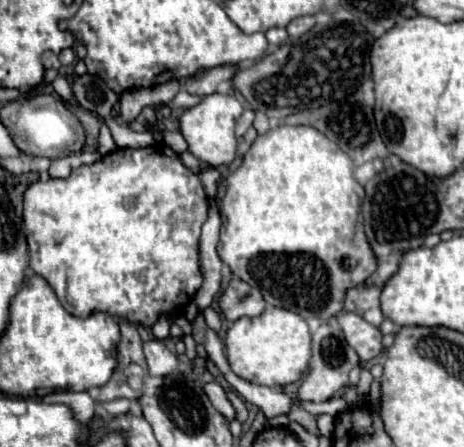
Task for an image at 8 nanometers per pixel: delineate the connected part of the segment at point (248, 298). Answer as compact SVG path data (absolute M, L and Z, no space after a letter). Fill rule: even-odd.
M233 278L219 302L219 308L231 322L239 320L241 316L259 316L265 310L265 306L267 302L263 300L261 292L239 278Z

